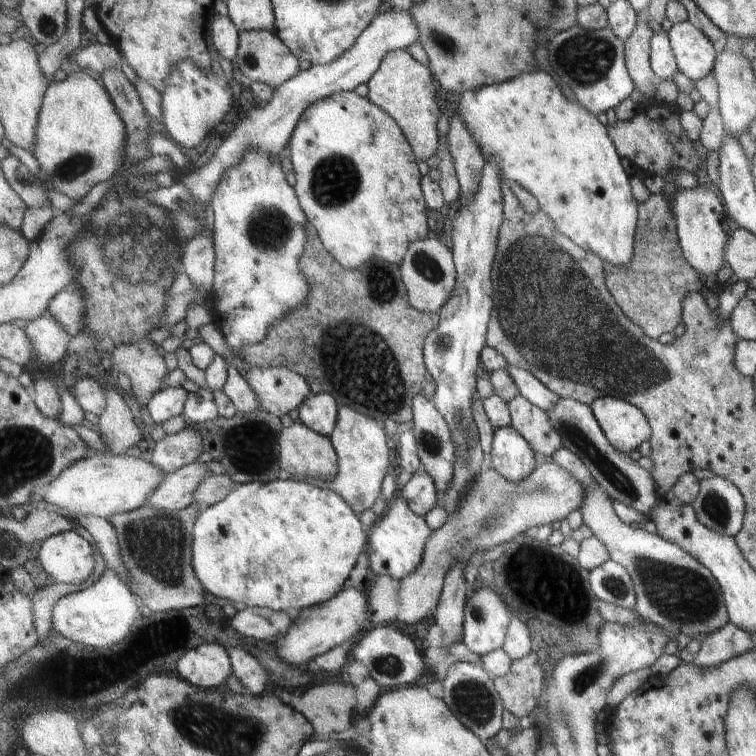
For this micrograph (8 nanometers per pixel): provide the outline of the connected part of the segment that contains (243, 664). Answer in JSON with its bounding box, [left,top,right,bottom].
[228,645,268,696]

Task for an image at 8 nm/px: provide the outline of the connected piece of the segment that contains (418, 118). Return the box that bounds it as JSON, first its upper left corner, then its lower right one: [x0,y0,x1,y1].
[368,49,443,161]

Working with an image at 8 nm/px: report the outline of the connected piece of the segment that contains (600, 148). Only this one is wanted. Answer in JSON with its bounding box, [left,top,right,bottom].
[454,70,640,266]

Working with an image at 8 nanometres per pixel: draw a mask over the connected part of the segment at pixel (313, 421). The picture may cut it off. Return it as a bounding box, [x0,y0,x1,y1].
[299,394,339,437]

